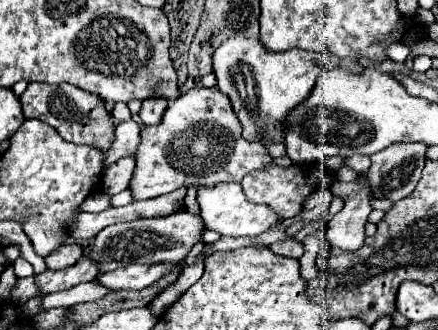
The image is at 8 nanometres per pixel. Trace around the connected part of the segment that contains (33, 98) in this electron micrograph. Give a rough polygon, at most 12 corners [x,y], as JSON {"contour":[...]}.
{"contour":[[30,83],[26,119],[104,153],[114,119],[98,95],[70,83]]}

